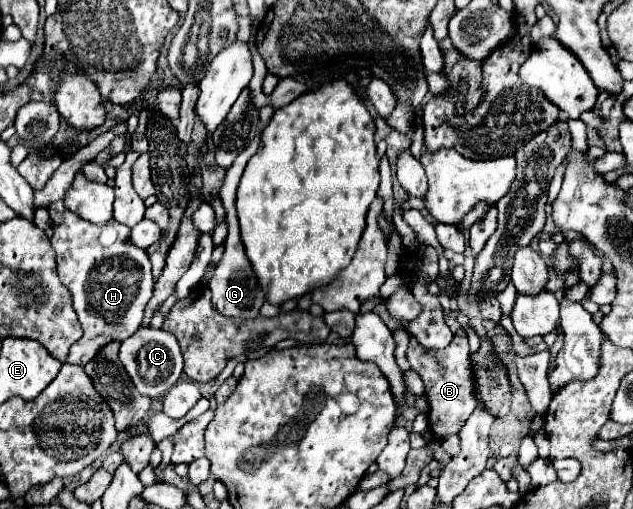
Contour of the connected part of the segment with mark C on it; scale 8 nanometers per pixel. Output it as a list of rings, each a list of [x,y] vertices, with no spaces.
[[[138,329],[128,341],[122,343],[120,347],[120,361],[130,375],[132,383],[142,395],[148,395],[152,399],[168,393],[168,389],[178,381],[182,373],[182,353],[178,347],[176,337],[164,329]]]

